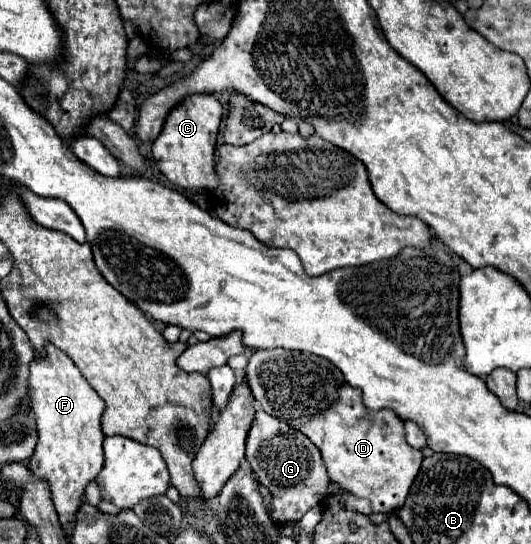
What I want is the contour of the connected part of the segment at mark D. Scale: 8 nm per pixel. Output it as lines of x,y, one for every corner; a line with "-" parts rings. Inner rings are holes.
282,348
258,350
252,354
246,366
246,380
262,410
274,414
276,418
282,418
286,424
306,434
306,438
310,438
312,444
322,452
332,484
358,498
370,500
372,512
390,514
400,510
424,456
420,450
414,450
406,444
404,422
392,410
368,410
362,402
362,392
358,388
352,388
332,362
302,352

